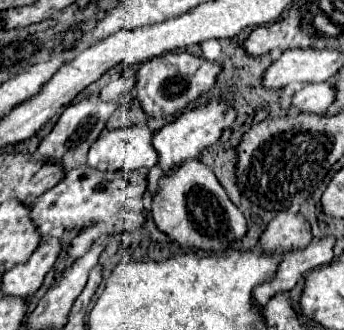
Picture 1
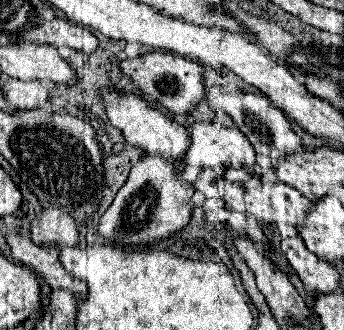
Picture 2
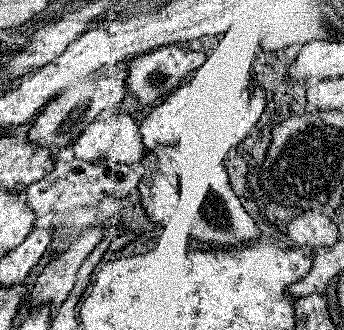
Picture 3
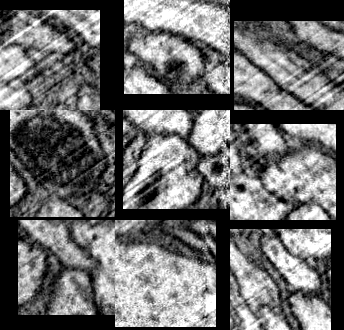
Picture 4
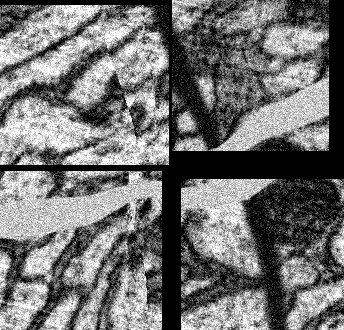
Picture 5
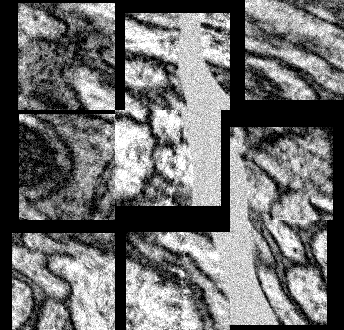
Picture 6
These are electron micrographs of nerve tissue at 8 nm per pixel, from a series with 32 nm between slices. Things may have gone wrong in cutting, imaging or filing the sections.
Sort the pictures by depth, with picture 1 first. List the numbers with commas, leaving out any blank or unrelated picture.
1, 2, 3, 4, 5, 6

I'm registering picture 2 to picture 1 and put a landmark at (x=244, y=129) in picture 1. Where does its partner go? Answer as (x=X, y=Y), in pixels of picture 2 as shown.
(x=99, y=129)

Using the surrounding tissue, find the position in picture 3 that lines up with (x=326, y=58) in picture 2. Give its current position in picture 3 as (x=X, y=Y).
(x=4, y=55)

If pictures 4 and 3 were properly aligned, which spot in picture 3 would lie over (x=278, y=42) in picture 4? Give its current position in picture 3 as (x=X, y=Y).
(x=56, y=18)

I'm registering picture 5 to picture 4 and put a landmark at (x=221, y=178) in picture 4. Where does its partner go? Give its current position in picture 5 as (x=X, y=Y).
(x=139, y=221)

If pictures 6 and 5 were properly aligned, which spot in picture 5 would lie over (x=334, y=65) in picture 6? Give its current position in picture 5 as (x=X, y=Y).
(x=44, y=51)

